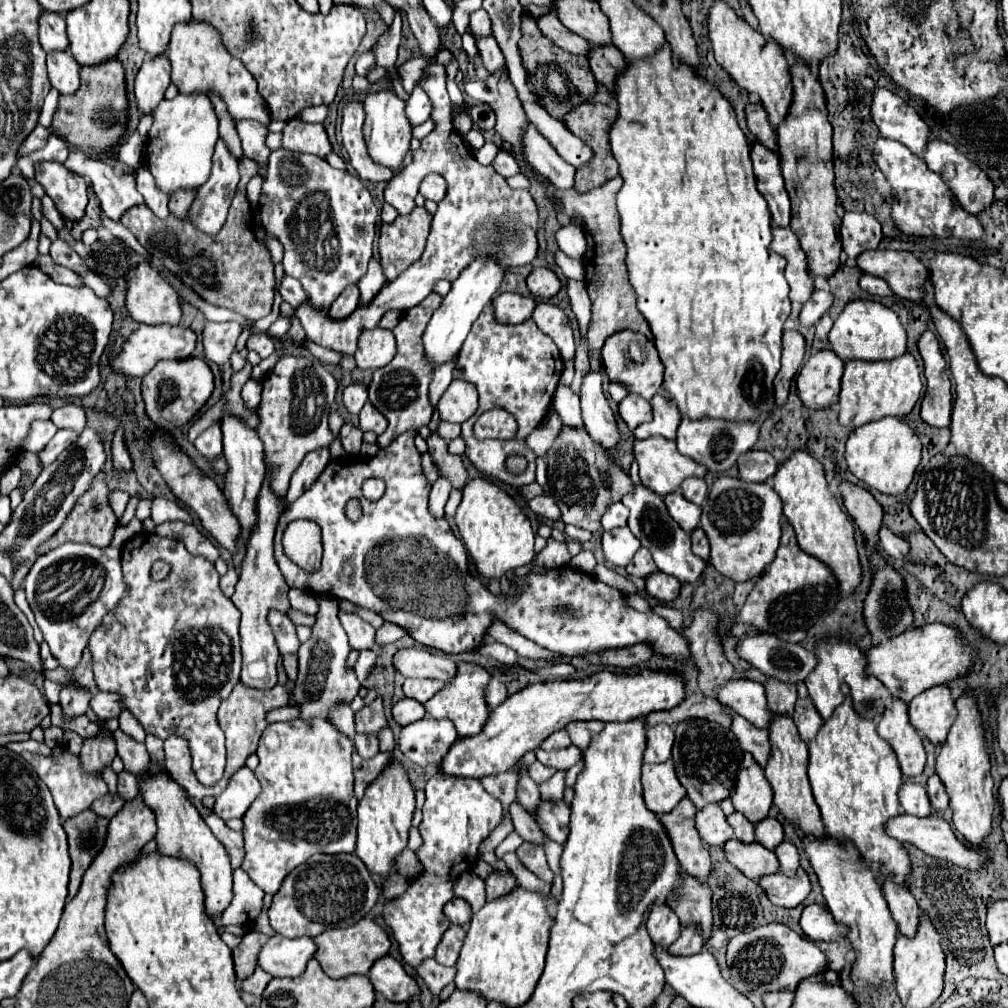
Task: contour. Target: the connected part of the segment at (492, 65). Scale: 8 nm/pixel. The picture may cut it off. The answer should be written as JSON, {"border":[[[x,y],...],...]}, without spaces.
{"border":[[[483,38],[477,42],[483,66],[487,68],[487,72],[505,72],[507,64],[505,64],[505,56],[497,44],[495,38]]]}

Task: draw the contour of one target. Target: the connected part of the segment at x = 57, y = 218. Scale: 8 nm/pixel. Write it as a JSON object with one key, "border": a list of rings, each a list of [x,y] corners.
{"border":[[[45,196],[41,202],[43,202],[43,216],[45,216],[45,218],[47,218],[47,220],[49,220],[49,222],[51,222],[51,224],[57,228],[57,230],[61,230],[65,222],[63,222],[61,214],[57,212],[57,208],[55,208],[53,200],[51,200],[49,196]]]}

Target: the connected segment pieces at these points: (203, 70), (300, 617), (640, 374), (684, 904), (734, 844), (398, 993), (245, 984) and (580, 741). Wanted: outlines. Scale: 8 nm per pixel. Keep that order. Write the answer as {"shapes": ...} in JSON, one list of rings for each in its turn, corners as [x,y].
{"shapes":[[[[191,20],[189,24],[177,24],[169,42],[169,60],[173,66],[173,84],[181,94],[219,94],[227,104],[227,110],[237,124],[239,120],[259,120],[269,122],[267,104],[257,92],[257,82],[253,74],[233,58],[221,44],[215,28]]],[[[289,608],[287,616],[289,616],[289,620],[291,620],[293,624],[305,624],[305,626],[313,626],[313,622],[315,622],[315,616],[307,616],[307,614],[303,614],[303,612],[295,610],[295,608]]],[[[633,330],[615,332],[613,336],[605,340],[603,350],[601,350],[601,360],[603,360],[605,372],[611,378],[611,382],[623,384],[629,392],[635,392],[643,396],[645,400],[651,400],[659,392],[661,382],[663,382],[663,364],[657,356],[657,350],[651,338],[639,332],[633,332]]],[[[685,876],[683,894],[671,898],[671,908],[681,920],[681,926],[697,926],[703,932],[703,938],[709,940],[713,914],[711,914],[711,892],[707,886],[699,884],[695,878]]],[[[727,840],[723,846],[727,860],[739,868],[747,878],[757,880],[765,874],[775,874],[779,870],[779,862],[773,850],[767,850],[759,842],[743,844],[741,840]]],[[[383,956],[371,966],[369,972],[375,992],[391,1002],[407,1002],[411,996],[419,994],[417,982],[403,970],[401,962],[393,956]]],[[[257,968],[257,970],[253,972],[253,976],[249,976],[247,980],[241,982],[241,990],[243,990],[243,992],[249,992],[249,994],[253,994],[253,996],[261,996],[269,980],[271,980],[271,976],[269,976],[267,972],[263,972],[261,968]]],[[[591,720],[591,722],[573,722],[573,724],[567,724],[565,730],[569,732],[571,742],[573,742],[575,746],[587,748],[591,736],[603,730],[603,724],[599,724],[597,720]]]]}

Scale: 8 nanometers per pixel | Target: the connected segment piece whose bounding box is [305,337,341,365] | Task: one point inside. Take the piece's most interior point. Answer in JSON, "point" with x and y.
{"point":[326,356]}

